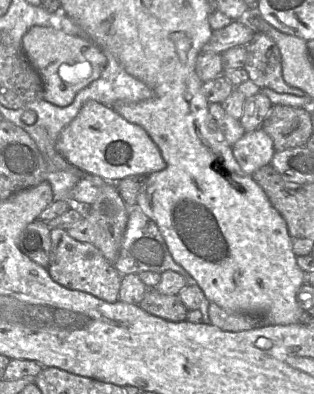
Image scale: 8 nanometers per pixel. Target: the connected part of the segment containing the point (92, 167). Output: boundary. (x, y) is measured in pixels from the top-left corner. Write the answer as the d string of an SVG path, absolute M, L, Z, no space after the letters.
M94 100L87 101L76 117L60 132L56 149L74 167L90 175L101 177L109 183L116 183L131 175L149 175L166 167L159 147L141 126L127 121L112 106Z

